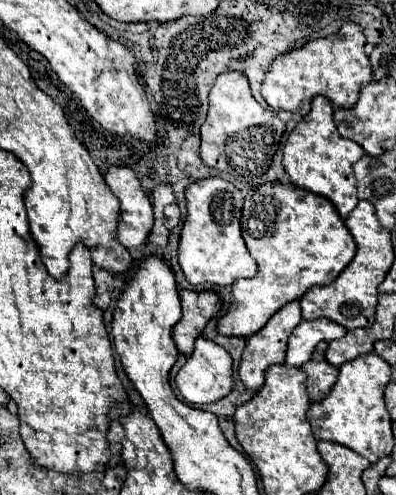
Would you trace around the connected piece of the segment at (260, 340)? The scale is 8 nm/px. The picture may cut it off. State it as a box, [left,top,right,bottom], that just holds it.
[240,301,302,391]

